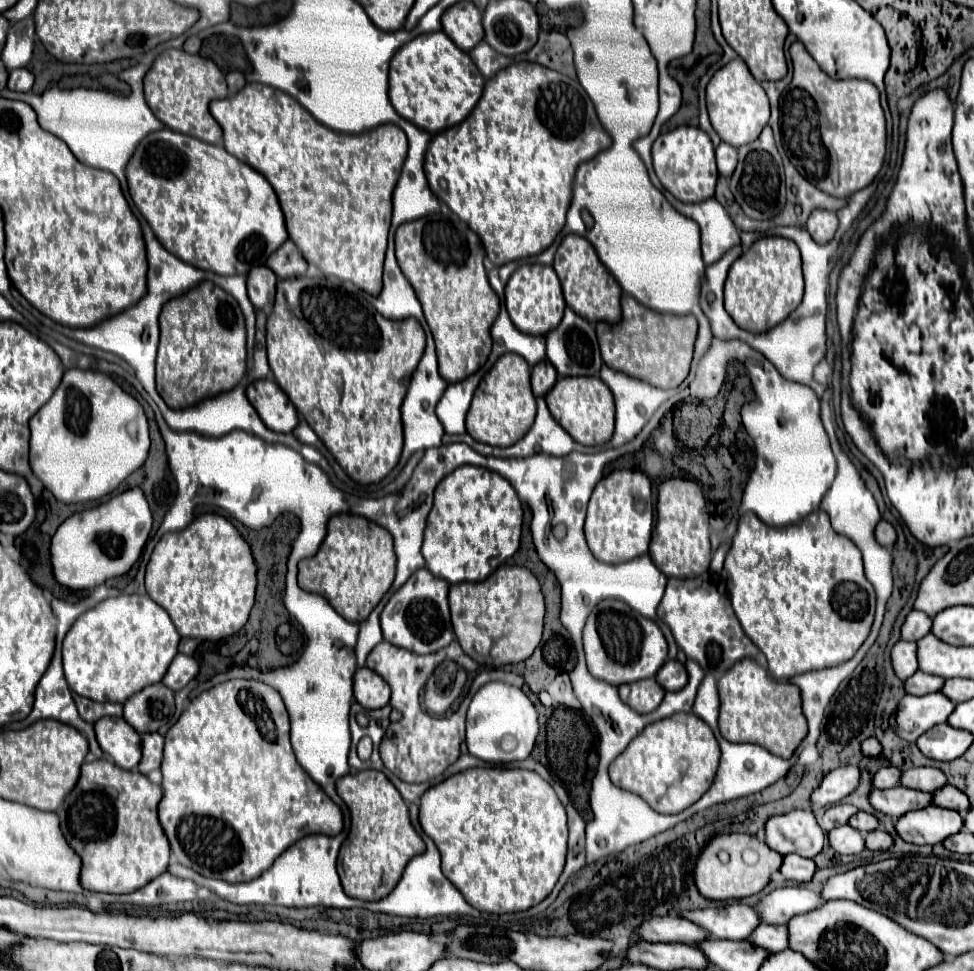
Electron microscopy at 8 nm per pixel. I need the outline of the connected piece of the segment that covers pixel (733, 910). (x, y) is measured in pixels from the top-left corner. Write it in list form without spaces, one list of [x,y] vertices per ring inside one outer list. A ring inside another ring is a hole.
[[[742,903],[690,911],[688,915],[680,917],[704,927],[712,935],[712,939],[738,939],[738,941],[748,939],[752,931],[762,923],[758,911]]]

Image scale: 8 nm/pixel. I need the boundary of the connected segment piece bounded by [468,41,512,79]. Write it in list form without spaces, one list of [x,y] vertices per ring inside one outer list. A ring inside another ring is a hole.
[[[480,41],[468,55],[476,63],[476,67],[480,67],[480,73],[486,79],[492,79],[496,75],[496,71],[500,71],[512,63],[512,57],[504,57],[498,51],[492,51],[492,47],[488,47],[488,43],[484,43],[484,41]]]

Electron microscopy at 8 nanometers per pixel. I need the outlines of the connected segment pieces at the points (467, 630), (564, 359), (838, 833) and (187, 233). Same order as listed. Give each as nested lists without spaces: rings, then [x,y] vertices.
[[[498,567],[480,583],[458,583],[450,587],[452,625],[462,649],[482,665],[508,665],[528,659],[542,639],[544,595],[540,583],[526,567]]]
[[[570,307],[566,309],[562,323],[546,335],[546,355],[548,361],[556,367],[558,375],[598,375],[602,367],[594,325],[576,315]]]
[[[850,825],[844,827],[836,827],[828,833],[830,837],[830,845],[840,853],[840,855],[856,855],[862,853],[866,849],[864,845],[864,835],[860,831],[856,831]]]
[[[164,127],[140,143],[126,167],[126,177],[130,195],[148,219],[158,241],[172,255],[198,269],[218,275],[246,275],[252,267],[264,265],[268,255],[288,239],[284,213],[268,179],[220,145],[208,145]]]

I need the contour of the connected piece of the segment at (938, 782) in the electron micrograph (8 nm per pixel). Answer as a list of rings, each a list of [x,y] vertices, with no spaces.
[[[916,767],[902,771],[902,785],[918,791],[936,791],[944,787],[948,781],[944,779],[944,773],[934,767]]]

